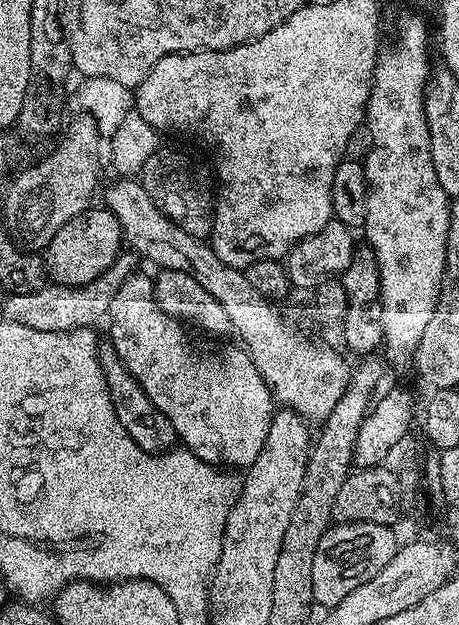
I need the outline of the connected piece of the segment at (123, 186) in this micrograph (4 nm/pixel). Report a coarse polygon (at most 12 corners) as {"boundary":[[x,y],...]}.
{"boundary":[[140,180],[104,204],[124,244],[158,270],[197,275],[217,257],[151,203]]}

